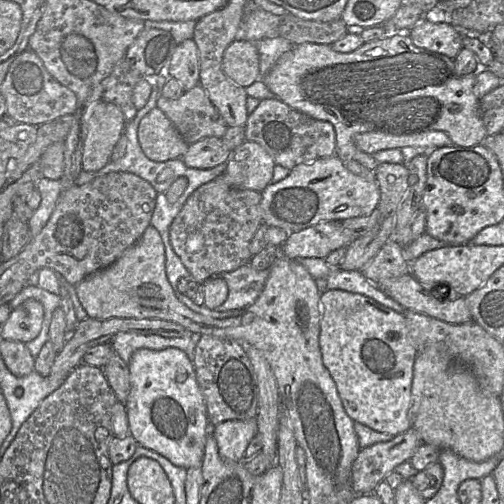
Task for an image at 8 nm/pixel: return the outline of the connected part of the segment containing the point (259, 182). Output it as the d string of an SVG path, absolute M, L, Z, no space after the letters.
M246 140L232 152L222 176L231 187L261 192L272 183L276 165L260 144Z

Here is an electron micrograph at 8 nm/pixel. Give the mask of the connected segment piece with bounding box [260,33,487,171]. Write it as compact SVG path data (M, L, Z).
M391 33L382 40L366 42L350 53L337 52L332 45L326 44L295 44L260 79L275 97L293 109L331 123L336 133L335 155L343 162L354 160L372 171L379 163L372 155L357 148L355 137L358 134L377 131L414 136L443 131L448 134L454 146L460 147L483 144L487 137L480 116L480 100L474 92L476 73L457 75L454 59L417 47L407 33Z

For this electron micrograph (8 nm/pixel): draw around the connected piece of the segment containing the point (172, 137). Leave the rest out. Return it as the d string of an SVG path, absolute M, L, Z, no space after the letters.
M157 106L140 121L138 141L144 154L155 162L182 158L189 147L172 121Z

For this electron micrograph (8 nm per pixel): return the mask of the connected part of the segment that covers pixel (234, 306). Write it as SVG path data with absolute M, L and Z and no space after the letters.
M250 263L222 274L228 285L228 296L216 310L225 312L246 309L256 301L263 291L268 276L269 269L256 270L250 266Z

